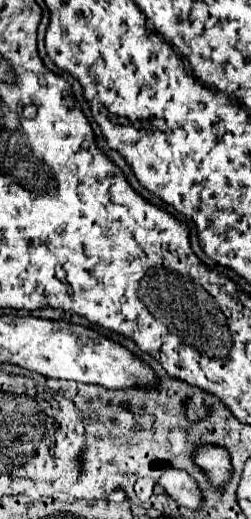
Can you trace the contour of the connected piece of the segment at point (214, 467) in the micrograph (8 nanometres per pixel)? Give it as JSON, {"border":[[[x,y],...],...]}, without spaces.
{"border":[[[215,445],[201,446],[195,449],[193,459],[215,489],[223,489],[223,485],[231,479],[231,455],[225,448]]]}

